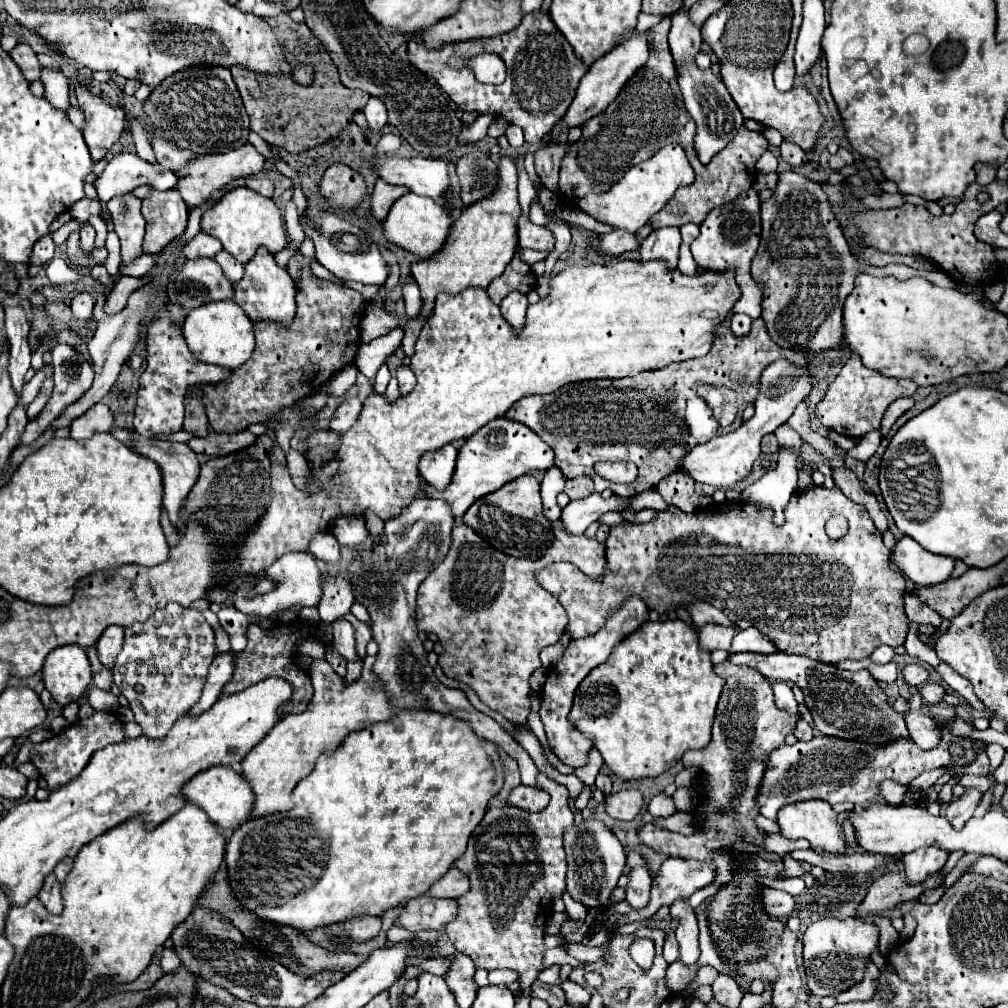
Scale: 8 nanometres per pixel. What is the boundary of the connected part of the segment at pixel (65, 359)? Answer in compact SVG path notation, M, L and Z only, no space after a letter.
M59 344L59 346L55 346L51 350L51 354L53 354L53 366L55 366L55 388L53 388L53 394L51 394L47 406L41 410L41 414L35 420L29 420L29 424L27 424L27 428L25 428L23 436L21 436L23 444L33 442L41 432L45 432L47 426L61 414L61 410L65 406L73 404L73 402L77 402L85 394L85 390L89 390L89 386L93 382L93 368L91 368L91 364L87 364L83 360L83 354L79 354L75 348Z

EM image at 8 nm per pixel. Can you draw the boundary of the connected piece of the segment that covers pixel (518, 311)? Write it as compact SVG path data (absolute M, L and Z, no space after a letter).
M511 292L501 302L501 316L509 322L509 326L515 332L521 332L525 328L525 312L527 312L527 298L521 292Z

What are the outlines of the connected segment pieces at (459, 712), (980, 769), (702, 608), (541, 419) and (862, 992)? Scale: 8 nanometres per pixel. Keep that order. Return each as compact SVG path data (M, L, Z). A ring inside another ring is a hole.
M415 498L409 506L401 510L401 514L385 522L379 546L371 550L371 556L363 556L361 552L357 552L349 562L347 576L353 586L353 596L359 604L367 608L371 616L373 640L379 642L379 654L377 662L373 664L373 672L381 680L381 686L389 694L389 700L395 708L411 710L417 706L425 706L435 712L453 714L467 720L481 738L495 742L501 750L517 760L521 784L537 786L539 770L531 756L491 716L473 708L461 690L451 690L437 680L433 668L427 662L423 642L417 636L415 594L419 584L445 560L451 544L453 522L455 520L447 502Z
M986 748L981 750L976 761L969 766L951 765L948 768L949 770L944 773L936 782L935 789L937 793L940 793L942 786L946 784L956 773L981 776L987 775L989 773L990 761L986 753Z
M695 602L695 604L689 604L687 606L687 612L689 612L689 616L691 616L691 620L693 620L693 624L697 626L697 628L701 628L703 624L727 624L727 626L731 626L731 622L725 618L725 614L721 614L721 610L717 610L717 608L713 608L711 604L707 604L707 602Z
M761 318L753 322L753 332L743 338L733 336L733 332L721 324L715 332L713 350L705 358L669 364L661 370L641 372L633 378L575 382L551 394L523 398L509 408L503 418L529 426L541 440L545 440L555 452L555 466L565 478L577 478L581 474L591 476L597 492L611 490L617 496L631 498L657 486L661 478L671 474L669 468L675 468L693 448L689 442L691 436L687 432L683 408L687 396L693 396L695 384L727 386L741 392L745 402L755 402L761 372L781 356L795 360L789 350L777 346L769 338ZM731 372L739 372L743 380L731 382ZM601 460L633 462L639 468L639 476L635 482L623 486L603 480L593 472L593 466Z
M867 960L863 980L857 982L855 986L851 986L849 990L837 994L837 1002L851 1002L851 1000L869 1000L869 998L873 998L873 992L875 992L875 986L877 986L877 978L879 978L879 968L871 960Z

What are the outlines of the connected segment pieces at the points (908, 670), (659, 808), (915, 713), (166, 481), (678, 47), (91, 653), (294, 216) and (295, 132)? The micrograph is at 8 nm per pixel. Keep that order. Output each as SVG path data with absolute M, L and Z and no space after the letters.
M909 664L903 668L903 680L907 682L909 686L921 686L927 682L927 676L929 672L923 668L923 666L917 666L917 664Z
M657 794L653 800L651 800L651 804L649 804L649 812L653 814L653 816L657 816L657 818L665 818L665 816L671 816L671 814L675 814L677 812L677 808L675 808L675 802L673 802L673 798L669 798L667 794Z
M913 696L909 700L909 704L911 704L911 712L907 712L905 718L907 718L907 728L911 732L913 742L917 746L921 746L921 750L931 750L933 746L939 746L939 742L941 742L939 726L931 718L927 718L919 712L919 706L923 704L921 698Z
M131 432L131 442L133 442L133 450L149 460L153 460L163 476L163 506L169 512L169 518L173 524L177 524L179 520L179 512L181 512L181 502L185 500L185 496L189 494L189 490L193 488L193 484L199 478L199 460L197 454L189 450L187 444L179 444L179 442L161 442L157 438L145 438L137 432Z
M679 10L673 14L673 26L669 32L669 46L675 62L683 62L693 58L701 50L701 30L695 26L687 14L687 10Z
M87 648L87 656L91 660L91 668L93 668L93 684L101 690L111 690L111 684L113 684L113 672L105 666L101 666L101 662L97 660L97 652L95 648Z
M293 200L288 202L285 207L284 219L290 242L281 252L275 254L275 260L277 260L279 266L287 266L289 258L299 252L299 246L301 246L301 242L303 242L305 238L303 228L299 222L297 207Z
M285 12L273 18L265 18L265 22L273 28L279 44L283 48L291 48L291 66L297 62L311 64L315 68L315 80L311 86L299 86L287 74L259 74L247 70L245 66L233 66L231 74L251 118L251 130L257 132L265 142L295 154L337 138L339 132L351 124L353 112L365 106L369 94L341 86L329 52L303 22L293 22Z

